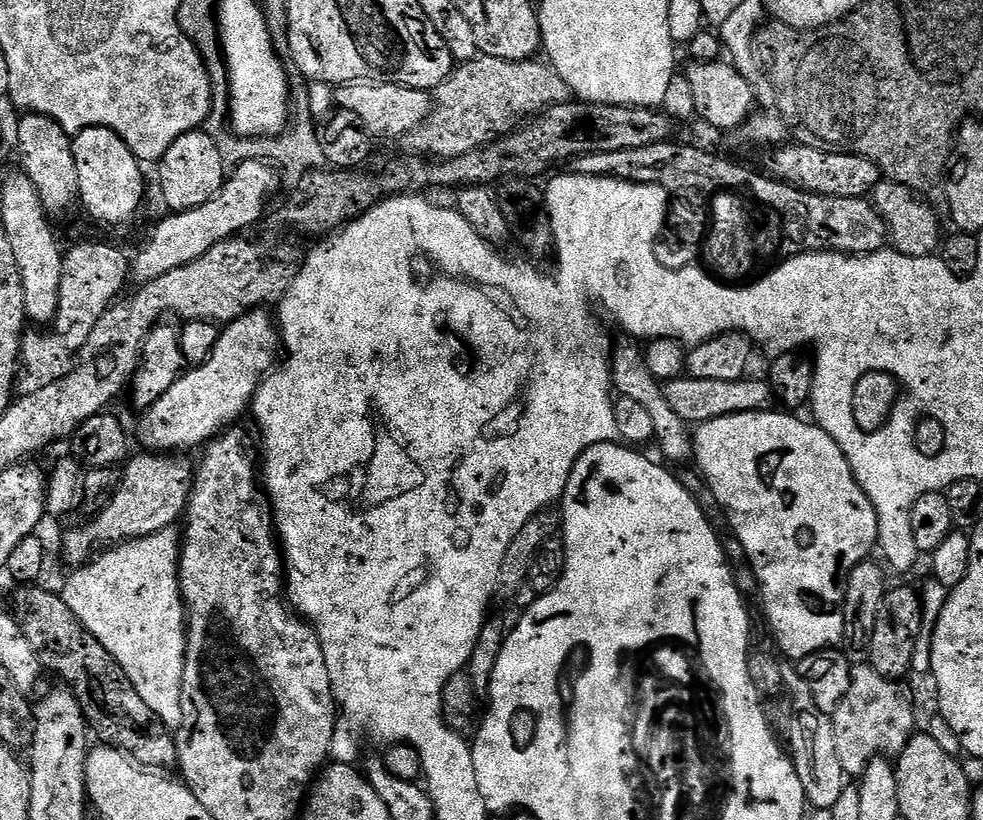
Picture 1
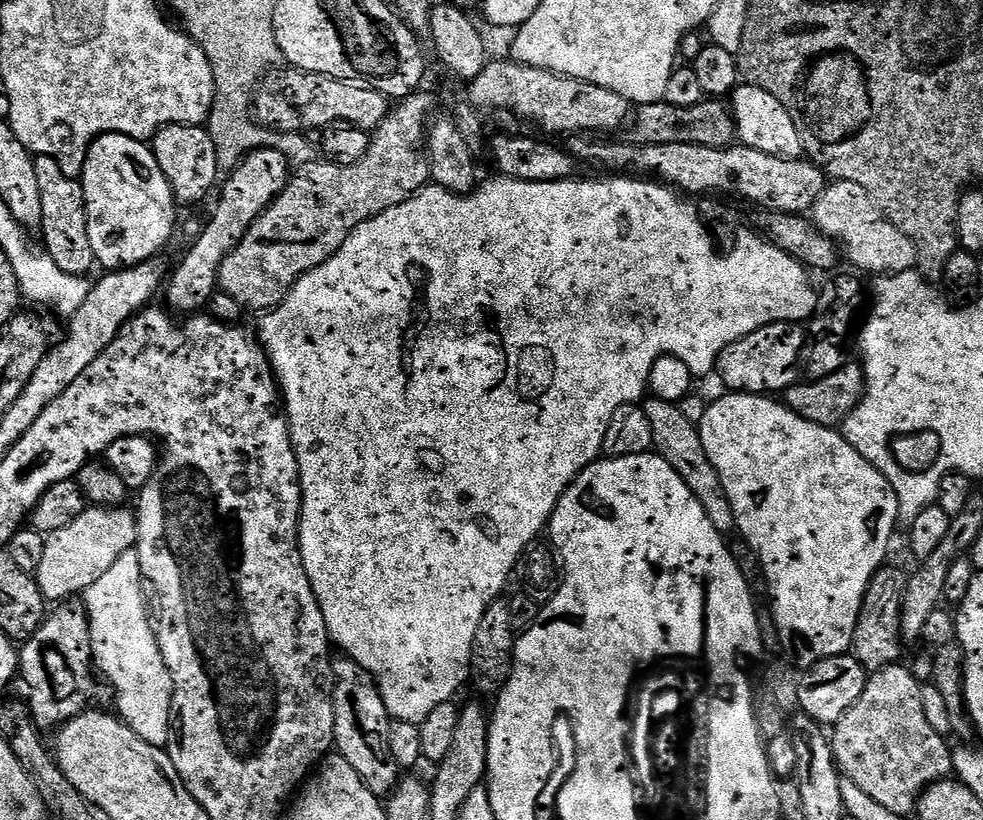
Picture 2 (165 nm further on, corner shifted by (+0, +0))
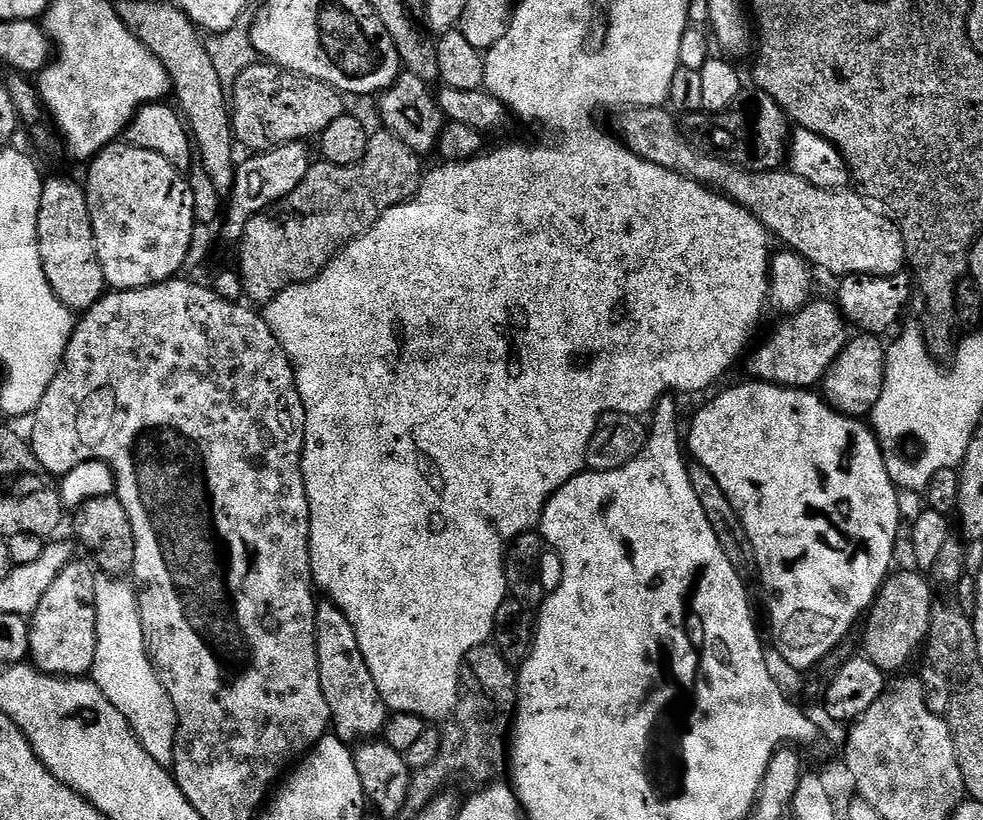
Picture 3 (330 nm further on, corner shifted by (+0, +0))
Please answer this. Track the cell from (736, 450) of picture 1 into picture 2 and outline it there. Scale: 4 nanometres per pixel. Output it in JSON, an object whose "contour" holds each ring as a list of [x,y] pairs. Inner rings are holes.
{"contour":[[[733,392],[724,394],[721,400],[716,400],[704,412],[704,417],[699,417],[698,427],[700,429],[700,437],[702,438],[702,446],[706,446],[706,458],[710,458],[710,462],[714,466],[714,470],[718,470],[718,478],[722,482],[722,490],[726,490],[726,498],[730,498],[730,506],[734,510],[734,518],[736,519],[736,532],[741,536],[743,543],[749,544],[754,550],[754,554],[760,560],[760,565],[764,571],[764,578],[768,582],[768,596],[772,600],[772,612],[776,615],[775,635],[779,636],[783,650],[789,652],[791,659],[800,666],[811,666],[820,660],[825,660],[831,656],[845,655],[851,649],[852,639],[854,638],[854,630],[858,626],[858,614],[862,610],[862,602],[866,598],[866,590],[870,586],[870,582],[874,578],[874,574],[879,568],[885,567],[888,556],[888,547],[892,544],[892,535],[898,529],[898,494],[894,494],[894,486],[890,486],[890,482],[886,482],[886,478],[874,466],[870,466],[870,462],[866,462],[866,458],[862,458],[862,454],[858,454],[858,450],[854,450],[854,446],[850,446],[850,442],[837,429],[827,428],[826,426],[818,426],[814,422],[806,422],[806,418],[798,418],[798,414],[794,414],[794,410],[790,410],[779,399],[773,398],[768,394],[752,396],[748,392]]]}

